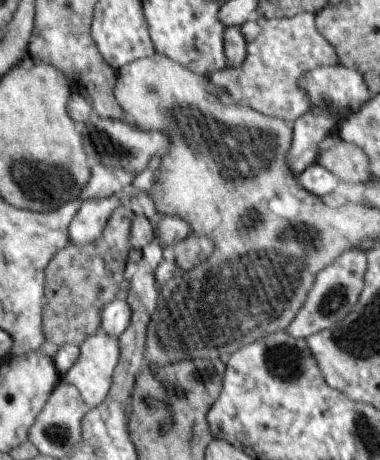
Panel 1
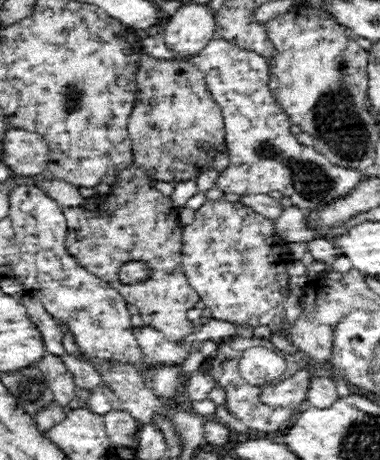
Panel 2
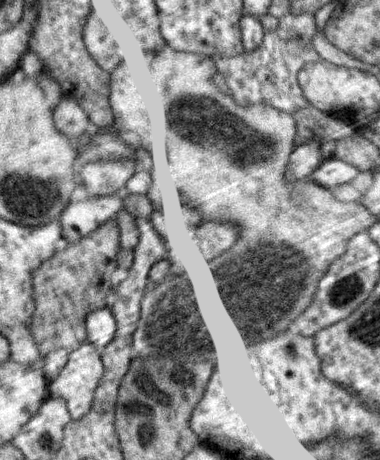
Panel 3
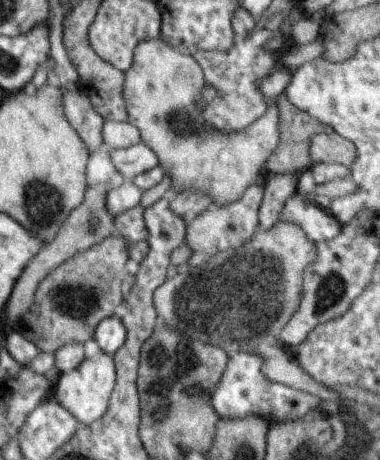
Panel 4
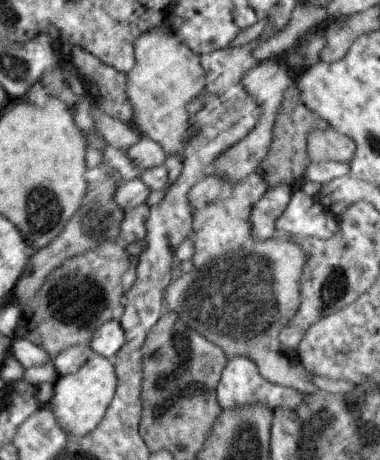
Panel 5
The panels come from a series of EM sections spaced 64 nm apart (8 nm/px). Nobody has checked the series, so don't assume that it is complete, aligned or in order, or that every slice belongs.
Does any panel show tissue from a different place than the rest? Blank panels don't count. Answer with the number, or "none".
2

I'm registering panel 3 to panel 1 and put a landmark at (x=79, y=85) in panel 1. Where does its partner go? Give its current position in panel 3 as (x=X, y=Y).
(x=69, y=90)

